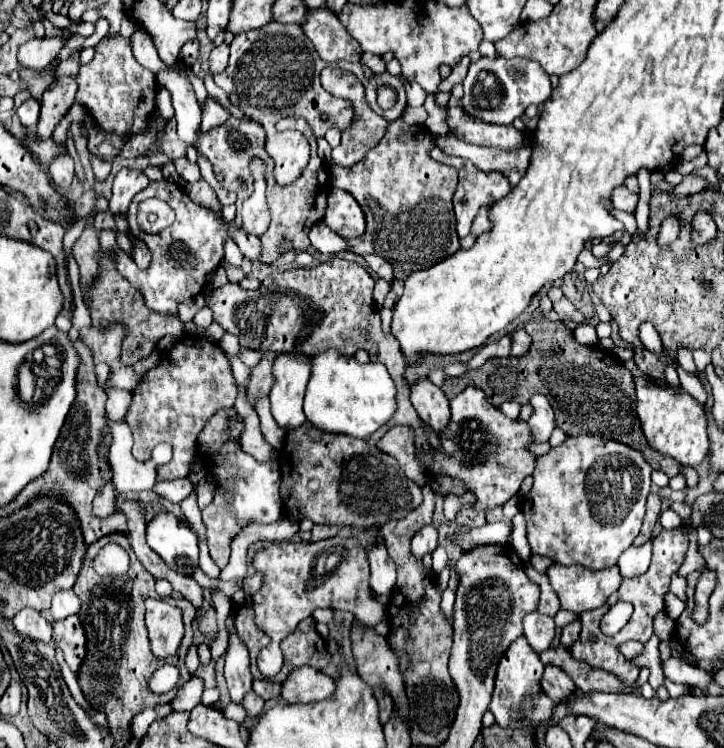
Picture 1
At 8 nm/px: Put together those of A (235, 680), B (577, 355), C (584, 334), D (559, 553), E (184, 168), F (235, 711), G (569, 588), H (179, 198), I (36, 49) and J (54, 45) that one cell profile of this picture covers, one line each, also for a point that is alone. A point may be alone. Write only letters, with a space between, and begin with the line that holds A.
A
B
C
D
E
F
G
H
I J

